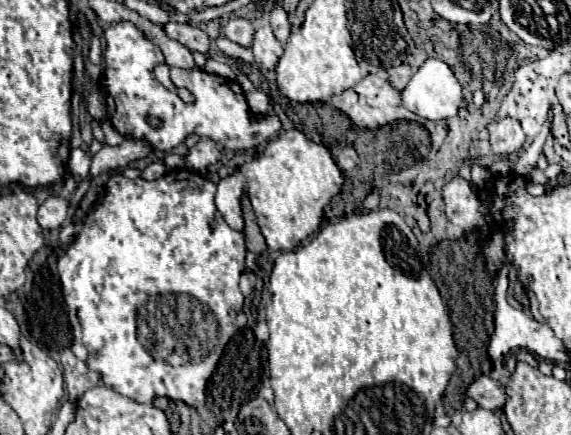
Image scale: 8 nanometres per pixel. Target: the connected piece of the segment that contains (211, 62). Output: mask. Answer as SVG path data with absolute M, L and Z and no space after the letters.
M212 58L206 61L204 71L206 73L212 73L212 75L220 75L220 77L228 77L228 79L234 79L234 71L226 65L226 63L218 62Z

